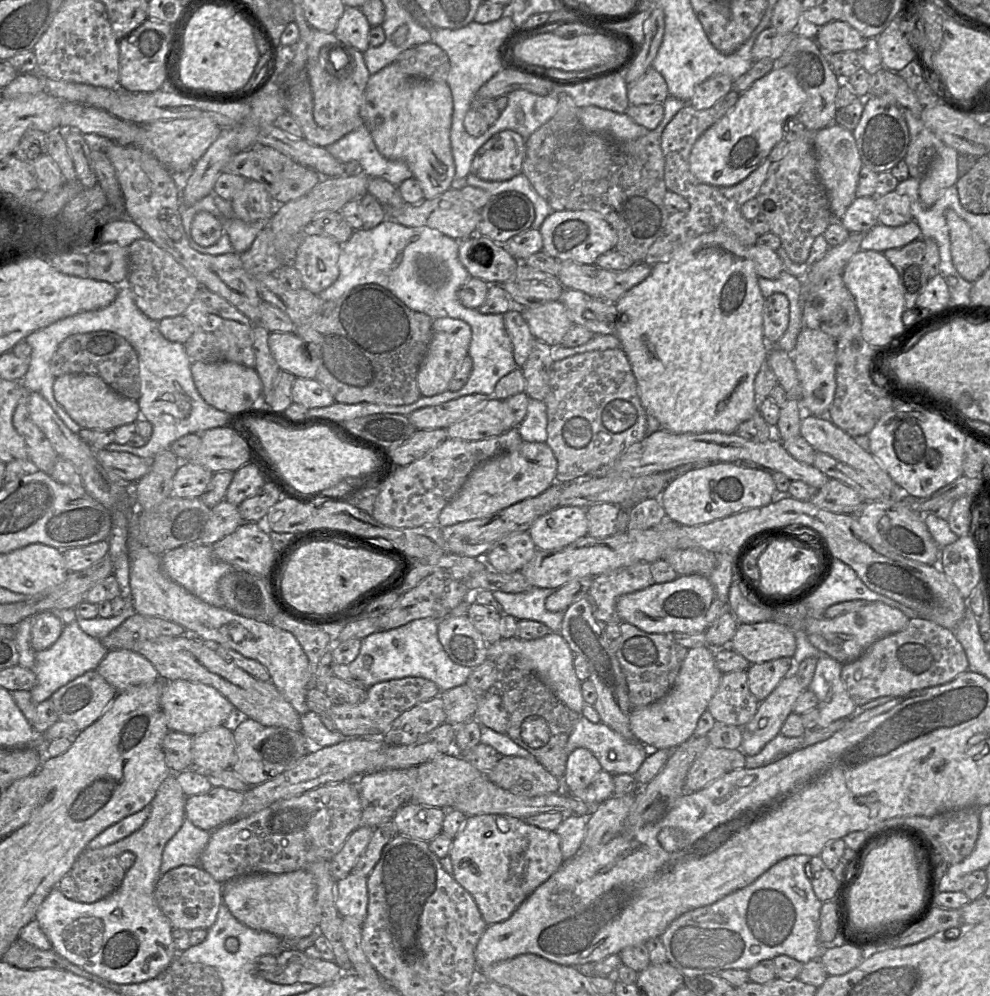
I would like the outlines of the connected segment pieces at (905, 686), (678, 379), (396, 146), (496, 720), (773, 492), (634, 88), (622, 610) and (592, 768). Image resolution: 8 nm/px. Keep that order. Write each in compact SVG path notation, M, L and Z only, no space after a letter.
M915 618L909 619L902 631L876 641L857 660L843 664L841 679L851 700L856 706L861 706L879 697L901 697L912 691L943 685L966 671L968 671L968 660L955 632L932 621Z
M721 230L699 235L682 244L668 261L652 265L649 276L618 299L615 303L618 311L616 336L631 365L641 404L647 415L652 415L659 421L662 430L676 434L704 432L733 434L742 422L748 420L758 410L759 398L754 392L754 379L759 370L766 365L769 352L769 344L763 336L764 300L758 285L754 262L748 254L748 247L742 245L730 232Z
M394 61L370 75L359 115L378 151L389 160L407 164L419 181L425 200L454 186L455 164L450 141L453 98L446 81L411 78Z
M489 691L482 696L475 714L475 720L481 726L486 726L495 732L506 733L509 715L497 692Z
M713 462L691 469L675 477L659 496L666 515L685 526L705 524L732 514L766 506L788 493L777 490L772 476L760 469L747 468L740 463Z
M653 67L628 85L629 105L663 103L669 96L664 77Z
M691 574L623 594L616 601L616 610L622 622L630 623L647 633L689 634L705 632L728 607L718 599L706 576Z
M577 748L568 755L566 771L562 778L568 794L585 789L602 770L597 758L586 748Z

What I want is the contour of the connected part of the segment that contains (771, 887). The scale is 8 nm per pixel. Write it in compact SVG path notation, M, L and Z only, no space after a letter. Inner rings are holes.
M806 855L789 856L773 865L752 884L725 896L711 905L691 910L679 916L660 936L661 942L666 950L667 962L681 972L685 979L690 979L704 974L719 976L721 971L729 969L741 969L748 971L759 962L764 960L773 960L775 957L780 955L791 957L802 964L812 960L818 960L820 955L823 953L824 946L830 945L822 945L818 939L820 910L823 903L820 902L815 896L810 879L807 877L807 866L809 868L810 859L811 857Z

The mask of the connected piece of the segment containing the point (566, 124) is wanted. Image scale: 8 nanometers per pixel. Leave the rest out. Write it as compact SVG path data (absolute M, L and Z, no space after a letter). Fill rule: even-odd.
M565 93L558 95L559 102L554 116L525 141L522 173L553 210L593 210L600 213L617 234L615 249L627 254L636 263L644 261L651 245L663 233L670 215L663 203L667 188L664 182L665 159L661 138L653 130L633 140L613 140L605 134L589 132L580 122L581 107Z

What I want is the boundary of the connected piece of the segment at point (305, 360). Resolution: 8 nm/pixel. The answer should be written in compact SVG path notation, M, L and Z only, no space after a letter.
M270 332L268 345L281 371L287 371L296 378L315 379L317 362L310 357L304 341L295 332Z

